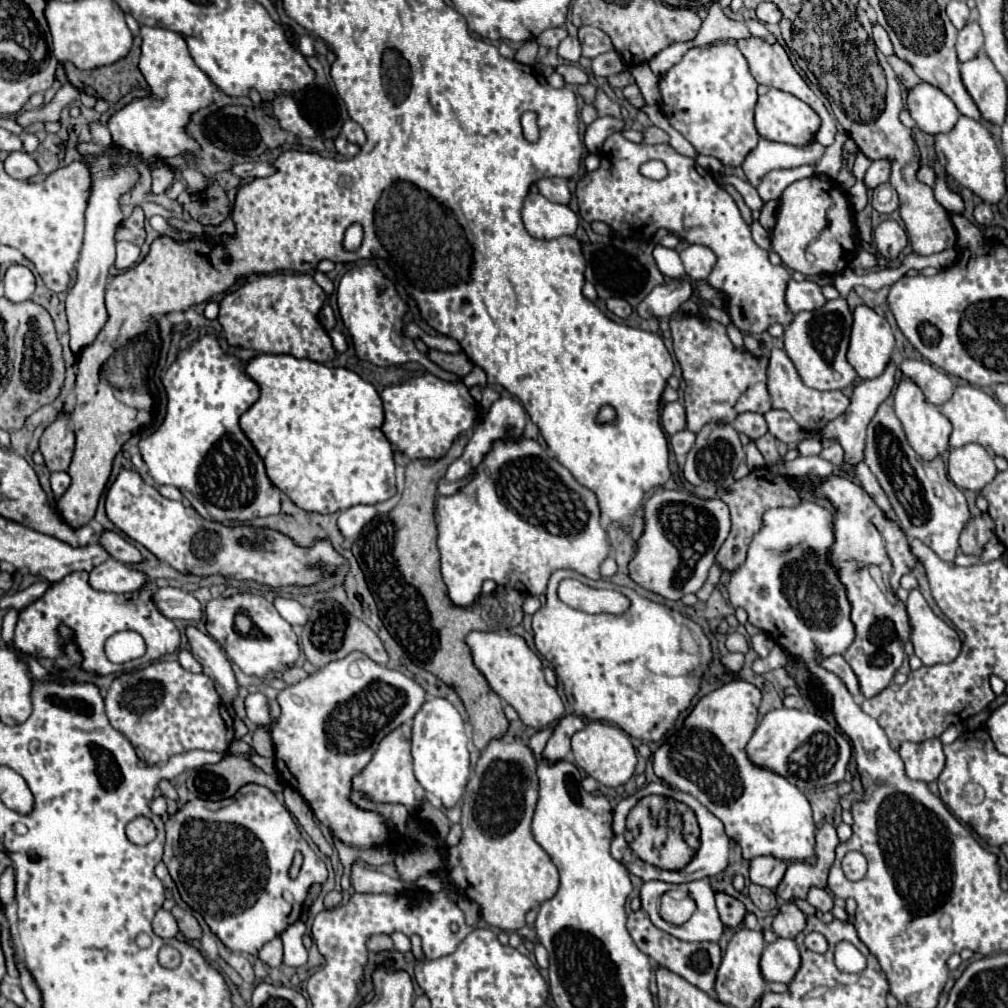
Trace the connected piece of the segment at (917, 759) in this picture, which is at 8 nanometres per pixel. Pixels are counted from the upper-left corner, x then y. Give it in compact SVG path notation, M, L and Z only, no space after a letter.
M931 738L925 742L903 742L899 748L899 756L905 762L905 774L911 780L935 782L945 768L943 744L939 738Z

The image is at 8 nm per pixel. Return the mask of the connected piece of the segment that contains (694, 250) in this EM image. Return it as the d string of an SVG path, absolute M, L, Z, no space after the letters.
M689 244L685 246L685 250L679 254L683 260L683 266L687 270L687 276L691 280L699 280L699 278L707 278L713 264L715 264L715 256L711 250L707 250L705 246L697 246L697 244Z

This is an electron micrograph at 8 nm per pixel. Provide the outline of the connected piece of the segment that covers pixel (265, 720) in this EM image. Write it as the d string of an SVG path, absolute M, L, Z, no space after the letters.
M259 692L255 694L249 694L245 698L245 710L247 710L247 718L253 722L253 724L273 724L271 718L269 718L269 708L267 708L267 698Z

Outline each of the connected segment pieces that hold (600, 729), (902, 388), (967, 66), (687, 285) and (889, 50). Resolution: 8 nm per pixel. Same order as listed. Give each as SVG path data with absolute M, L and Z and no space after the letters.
M587 722L579 732L571 736L571 748L573 748L575 764L583 768L589 776L593 776L599 784L605 784L611 788L625 784L633 776L635 766L637 766L635 748L625 736L625 732L605 722Z
M901 380L897 390L894 392L894 411L903 424L903 430L907 434L909 446L925 460L931 462L937 456L943 456L945 450L949 450L949 436L951 436L951 422L939 412L937 406L931 406L925 402L923 392L911 382L911 380Z
M977 54L961 64L961 78L975 100L983 122L1001 126L1007 110L1007 84L995 70L993 62L985 54Z
M675 280L655 286L651 294L637 306L641 318L665 318L679 310L679 306L691 296L693 284L689 280Z
M873 24L873 40L875 40L875 46L887 56L887 54L893 54L893 46L891 46L891 42L889 42L889 36L887 36L887 32L879 26L879 24Z

